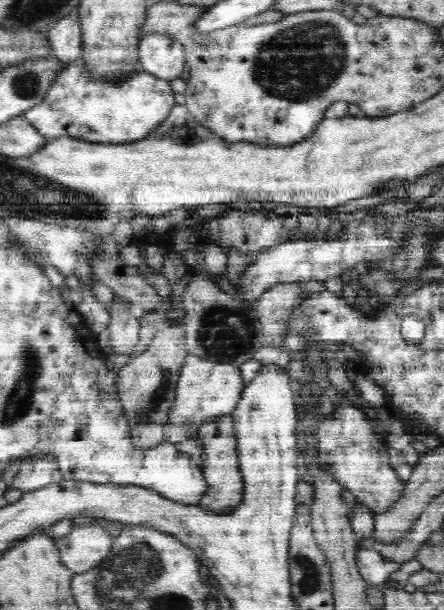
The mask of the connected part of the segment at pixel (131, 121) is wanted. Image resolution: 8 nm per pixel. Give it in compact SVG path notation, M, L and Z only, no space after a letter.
M82 61L66 62L49 83L44 99L33 107L26 108L23 116L40 132L40 135L46 136L50 141L53 138L69 136L90 143L128 143L148 135L168 116L172 107L176 105L174 94L169 81L148 72L136 71L128 75L128 79L122 83L109 83L109 81L95 81Z

